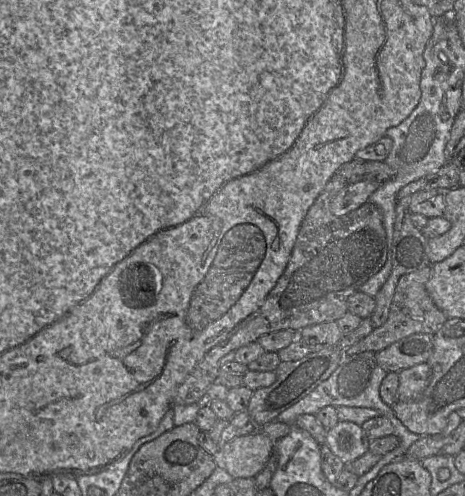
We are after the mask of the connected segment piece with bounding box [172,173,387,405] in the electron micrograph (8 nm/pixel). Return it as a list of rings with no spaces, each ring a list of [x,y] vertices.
[[[335,173],[327,182],[303,218],[288,263],[263,304],[241,321],[224,341],[205,354],[201,362],[176,390],[172,405],[202,404],[207,390],[218,376],[222,358],[240,347],[255,342],[259,337],[280,330],[298,332],[307,326],[337,321],[347,312],[348,297],[357,292],[361,285],[384,266],[387,260],[387,241],[382,213],[378,207],[365,202],[357,209],[342,216],[335,216],[331,213],[332,199],[346,184],[346,180],[338,173]]]

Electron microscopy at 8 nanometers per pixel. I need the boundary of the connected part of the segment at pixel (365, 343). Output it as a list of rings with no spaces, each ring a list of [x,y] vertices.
[[[431,266],[401,276],[395,289],[386,322],[378,328],[374,328],[371,333],[359,342],[346,348],[346,355],[354,355],[366,351],[377,353],[396,341],[413,334],[434,335],[448,318],[435,305],[426,290],[426,284],[430,278]]]

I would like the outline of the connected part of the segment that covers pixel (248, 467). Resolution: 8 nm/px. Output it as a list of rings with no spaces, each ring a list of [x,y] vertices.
[[[262,432],[240,436],[227,442],[213,456],[218,468],[227,471],[234,479],[254,478],[267,465],[274,453],[274,443]]]

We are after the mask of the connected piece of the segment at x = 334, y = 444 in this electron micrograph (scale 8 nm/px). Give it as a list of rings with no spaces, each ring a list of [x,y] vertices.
[[[339,421],[327,430],[326,445],[344,463],[351,462],[369,451],[370,440],[361,426],[348,421]]]

